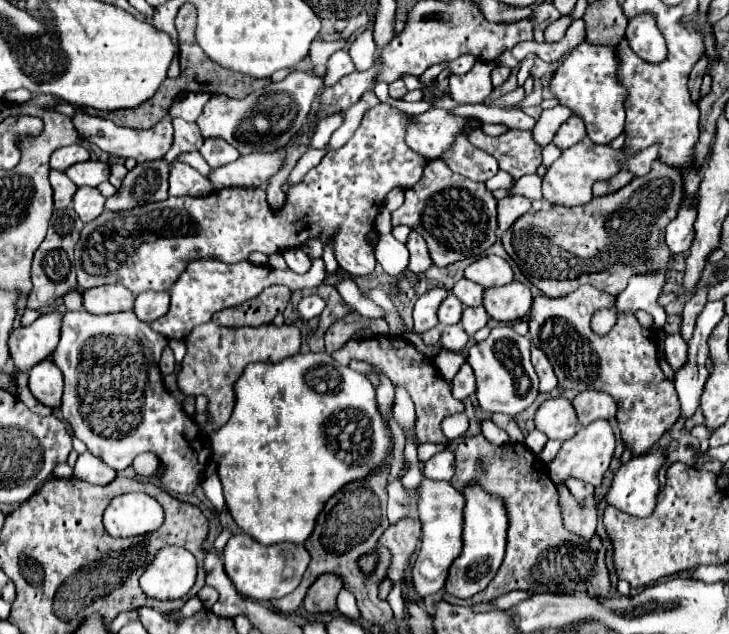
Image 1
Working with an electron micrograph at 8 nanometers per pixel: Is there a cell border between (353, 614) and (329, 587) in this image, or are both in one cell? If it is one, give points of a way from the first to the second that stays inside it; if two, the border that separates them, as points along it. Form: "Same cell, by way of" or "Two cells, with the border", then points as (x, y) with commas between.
Two cells, with the border (336, 610), (338, 595), (344, 587)

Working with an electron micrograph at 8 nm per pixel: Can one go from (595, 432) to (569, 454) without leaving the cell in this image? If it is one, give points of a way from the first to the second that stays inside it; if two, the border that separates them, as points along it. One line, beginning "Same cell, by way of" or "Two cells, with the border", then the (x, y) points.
Same cell, by way of (584, 448)

